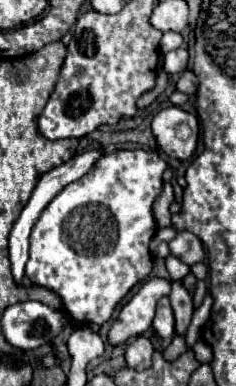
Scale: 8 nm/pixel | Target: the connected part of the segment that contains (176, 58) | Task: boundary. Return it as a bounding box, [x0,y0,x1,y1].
[165,48,189,74]

